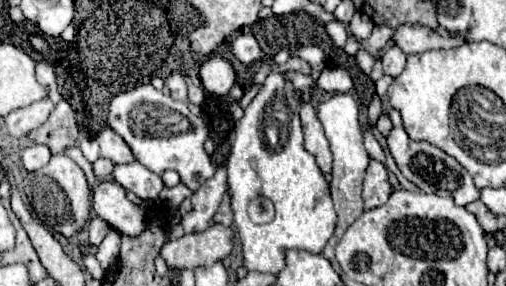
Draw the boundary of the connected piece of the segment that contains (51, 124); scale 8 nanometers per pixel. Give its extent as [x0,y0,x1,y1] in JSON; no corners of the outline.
[29,100,79,154]

